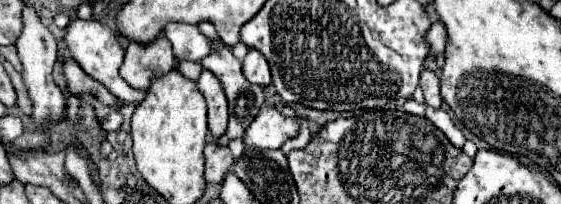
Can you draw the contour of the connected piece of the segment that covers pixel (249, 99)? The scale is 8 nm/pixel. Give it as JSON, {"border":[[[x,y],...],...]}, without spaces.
{"border":[[[220,40],[218,42],[212,42],[212,48],[210,48],[210,54],[206,58],[200,60],[200,64],[210,70],[222,84],[224,88],[224,94],[228,98],[228,110],[230,110],[230,122],[228,122],[228,132],[226,136],[230,140],[236,140],[236,138],[242,138],[244,134],[244,128],[248,128],[248,124],[256,118],[262,102],[264,102],[264,94],[262,94],[262,88],[256,86],[256,84],[250,84],[242,72],[242,62],[234,58],[232,54],[232,48],[228,48],[226,44],[222,44]]]}

